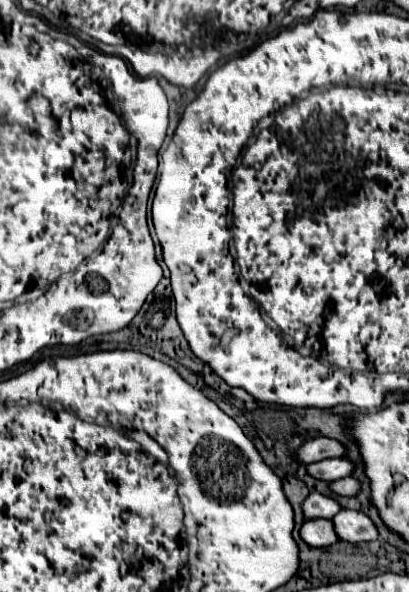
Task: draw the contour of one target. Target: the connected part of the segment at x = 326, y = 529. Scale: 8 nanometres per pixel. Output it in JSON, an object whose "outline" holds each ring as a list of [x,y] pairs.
{"outline":[[[310,519],[304,521],[304,525],[300,527],[300,537],[306,545],[310,547],[328,547],[332,543],[338,541],[334,529],[332,529],[332,521],[328,519]]]}

